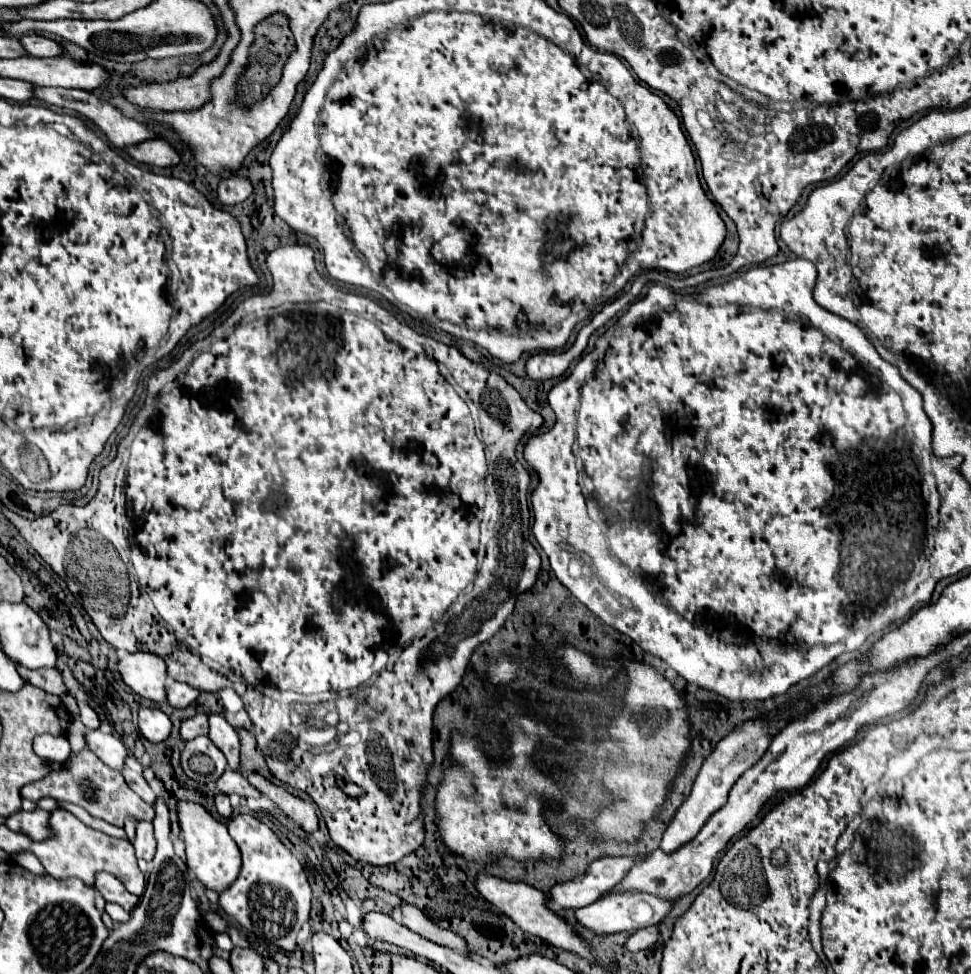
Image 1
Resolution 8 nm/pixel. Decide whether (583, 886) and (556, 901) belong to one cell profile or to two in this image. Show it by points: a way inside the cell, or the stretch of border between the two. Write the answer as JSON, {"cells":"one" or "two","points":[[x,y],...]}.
{"cells":"one","points":[[571,897]]}

